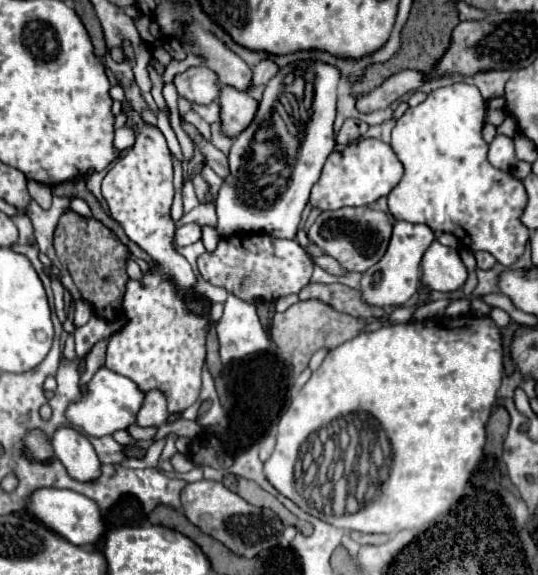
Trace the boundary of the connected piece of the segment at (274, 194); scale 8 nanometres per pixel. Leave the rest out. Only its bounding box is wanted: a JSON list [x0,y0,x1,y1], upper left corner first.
[215,61,341,239]

